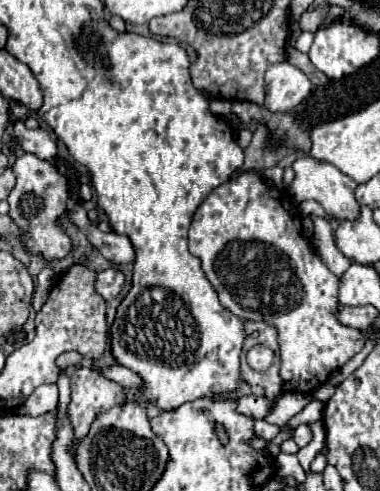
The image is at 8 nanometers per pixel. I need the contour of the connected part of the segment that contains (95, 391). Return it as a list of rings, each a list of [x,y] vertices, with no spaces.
[[[79,366],[71,374],[71,402],[67,408],[67,418],[73,426],[71,454],[75,456],[79,442],[87,436],[91,424],[101,412],[123,404],[127,400],[125,388],[101,374],[83,374]]]

